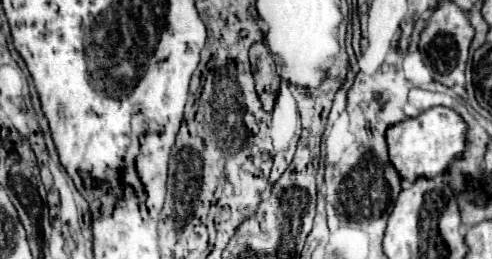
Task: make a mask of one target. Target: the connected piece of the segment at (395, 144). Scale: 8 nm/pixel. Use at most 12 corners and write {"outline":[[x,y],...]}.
{"outline":[[448,107],[388,129],[390,161],[432,179],[466,151],[468,125]]}

